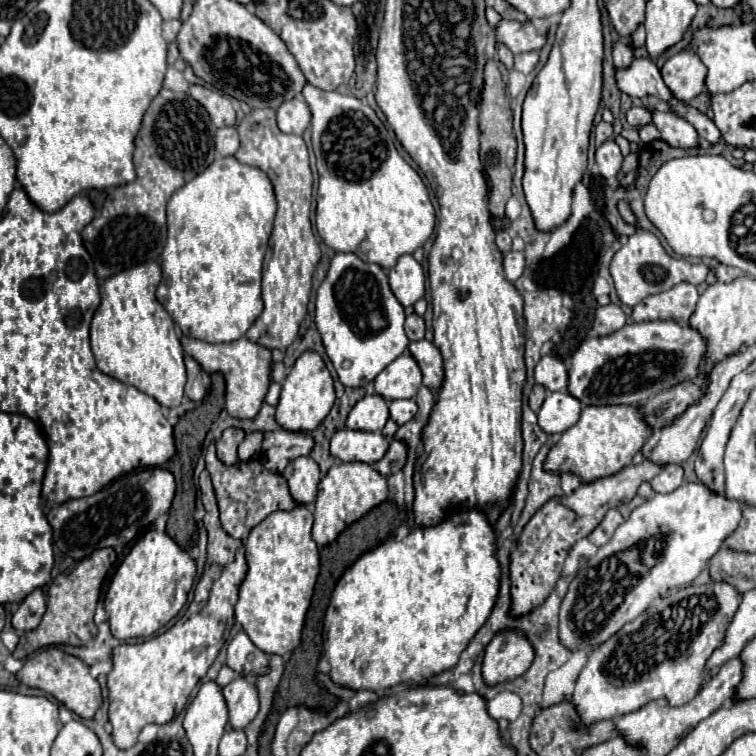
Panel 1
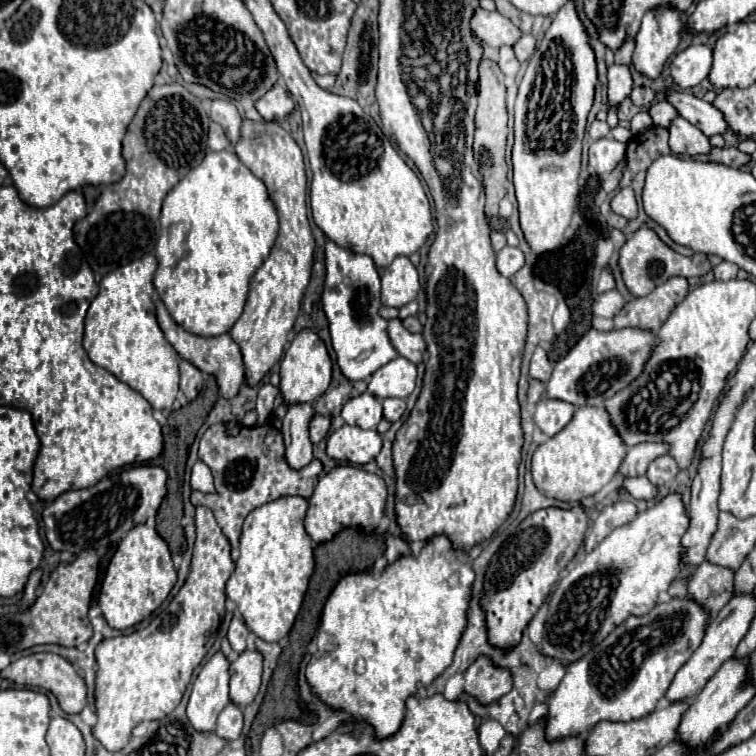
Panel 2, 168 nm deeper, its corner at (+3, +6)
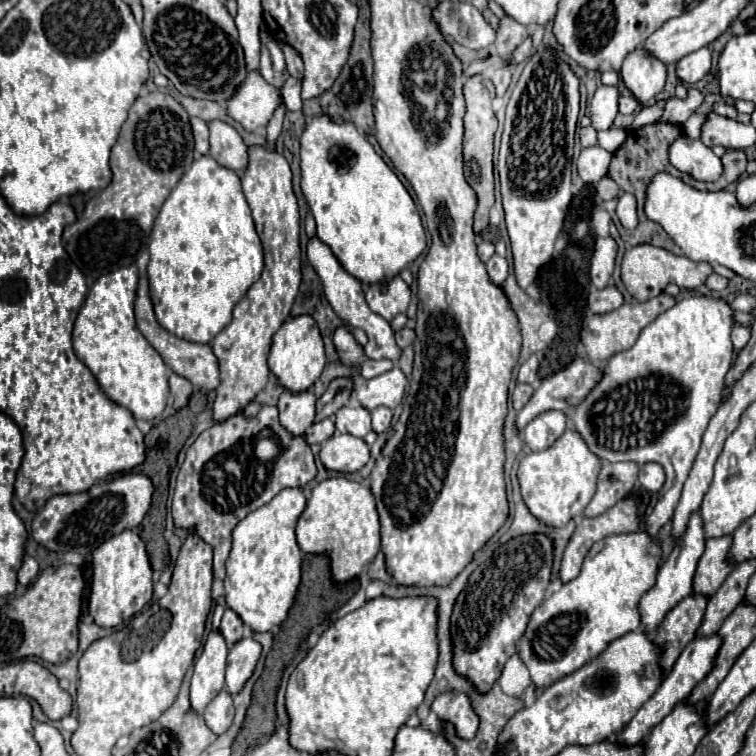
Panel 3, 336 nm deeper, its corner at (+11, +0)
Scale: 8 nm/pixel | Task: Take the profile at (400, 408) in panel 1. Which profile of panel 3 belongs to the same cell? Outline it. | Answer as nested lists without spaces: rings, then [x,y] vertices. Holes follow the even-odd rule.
[[[379,406],[379,408],[371,410],[371,418],[373,418],[373,430],[377,434],[381,434],[381,432],[385,432],[389,428],[393,412],[389,408],[385,408],[385,406]]]

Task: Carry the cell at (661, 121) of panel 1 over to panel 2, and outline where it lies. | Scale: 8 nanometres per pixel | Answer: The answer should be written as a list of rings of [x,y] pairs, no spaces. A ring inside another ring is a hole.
[[[681,116],[673,120],[669,132],[671,132],[669,148],[677,156],[699,156],[699,154],[709,154],[711,150],[709,138],[697,126],[693,126]]]

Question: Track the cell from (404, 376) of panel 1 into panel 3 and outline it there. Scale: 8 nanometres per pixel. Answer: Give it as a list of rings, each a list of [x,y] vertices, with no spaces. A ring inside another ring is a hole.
[[[393,366],[393,370],[379,374],[371,380],[359,380],[355,386],[355,398],[365,406],[367,410],[373,410],[377,406],[395,408],[403,396],[405,396],[407,378],[401,372],[399,366]]]

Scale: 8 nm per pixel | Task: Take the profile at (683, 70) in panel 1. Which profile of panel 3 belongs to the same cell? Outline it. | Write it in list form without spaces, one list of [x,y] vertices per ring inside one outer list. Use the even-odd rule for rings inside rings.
[[[699,48],[687,56],[683,56],[677,62],[677,78],[683,84],[695,84],[703,80],[711,70],[711,50],[709,48]]]

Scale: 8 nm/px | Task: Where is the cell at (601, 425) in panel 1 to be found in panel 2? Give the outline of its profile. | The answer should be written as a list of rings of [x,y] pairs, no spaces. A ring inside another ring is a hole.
[[[581,406],[575,410],[573,420],[555,436],[551,436],[545,444],[537,446],[531,460],[531,474],[537,490],[547,498],[557,498],[563,502],[581,502],[583,498],[595,496],[611,478],[617,474],[621,460],[625,458],[625,444],[613,426],[609,424],[609,416],[605,416],[605,408]]]

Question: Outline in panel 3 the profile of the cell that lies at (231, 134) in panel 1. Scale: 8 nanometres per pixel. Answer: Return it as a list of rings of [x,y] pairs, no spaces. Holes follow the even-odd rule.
[[[191,118],[191,128],[195,136],[195,150],[199,154],[209,154],[209,128],[201,118]]]

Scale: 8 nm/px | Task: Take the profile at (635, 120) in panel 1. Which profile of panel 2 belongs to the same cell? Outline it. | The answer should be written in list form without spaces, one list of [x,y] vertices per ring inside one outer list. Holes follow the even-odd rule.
[[[667,100],[653,104],[653,106],[649,108],[649,114],[651,114],[651,118],[653,118],[653,124],[655,124],[655,126],[663,126],[663,128],[667,128],[667,126],[671,124],[671,120],[679,116],[677,110],[675,110]]]

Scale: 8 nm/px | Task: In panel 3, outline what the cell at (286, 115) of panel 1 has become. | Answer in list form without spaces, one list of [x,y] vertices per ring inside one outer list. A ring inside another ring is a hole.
[[[249,72],[245,84],[229,100],[229,114],[245,130],[251,132],[259,126],[269,124],[277,104],[279,104],[279,90],[267,84],[257,72]]]

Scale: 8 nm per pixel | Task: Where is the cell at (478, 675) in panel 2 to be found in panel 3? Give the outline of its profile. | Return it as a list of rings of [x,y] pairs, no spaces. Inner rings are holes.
[[[445,692],[439,694],[431,706],[433,712],[439,714],[441,720],[455,724],[455,730],[461,738],[473,738],[479,728],[479,718],[473,710],[473,704],[463,692]]]

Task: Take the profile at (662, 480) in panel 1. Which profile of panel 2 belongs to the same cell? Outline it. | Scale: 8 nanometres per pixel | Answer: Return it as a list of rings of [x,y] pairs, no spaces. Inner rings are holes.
[[[659,456],[655,458],[651,464],[649,464],[649,470],[647,470],[647,478],[657,484],[657,486],[663,486],[667,484],[669,480],[673,480],[677,476],[679,468],[677,468],[677,462],[671,458],[671,456]]]

